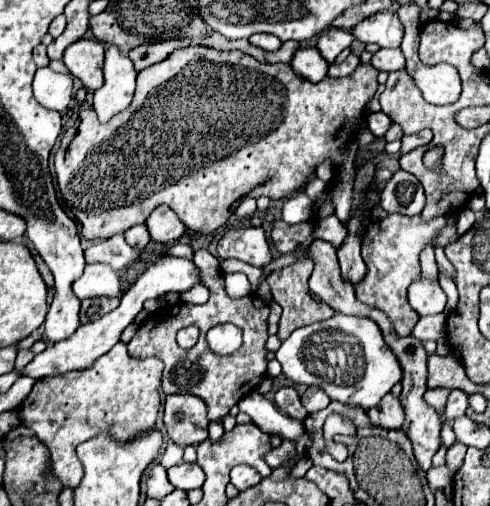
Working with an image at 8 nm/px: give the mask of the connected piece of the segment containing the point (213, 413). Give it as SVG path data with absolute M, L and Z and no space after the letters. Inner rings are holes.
M196 250L194 252L194 266L200 270L200 284L210 288L210 300L202 306L196 304L168 304L154 314L150 314L136 330L134 338L128 342L128 354L134 358L146 358L146 356L158 356L164 366L166 374L162 374L162 390L164 394L194 394L200 396L208 410L210 410L210 420L220 420L224 418L230 408L248 392L252 392L262 378L266 376L266 340L268 340L268 304L256 296L244 296L244 298L230 298L224 290L224 276L220 272L220 262L208 252L208 250ZM230 322L238 326L244 334L242 346L226 356L218 356L208 348L206 342L206 332L214 328L216 324ZM198 324L200 328L200 338L198 344L190 350L182 350L176 344L176 332L184 326Z

